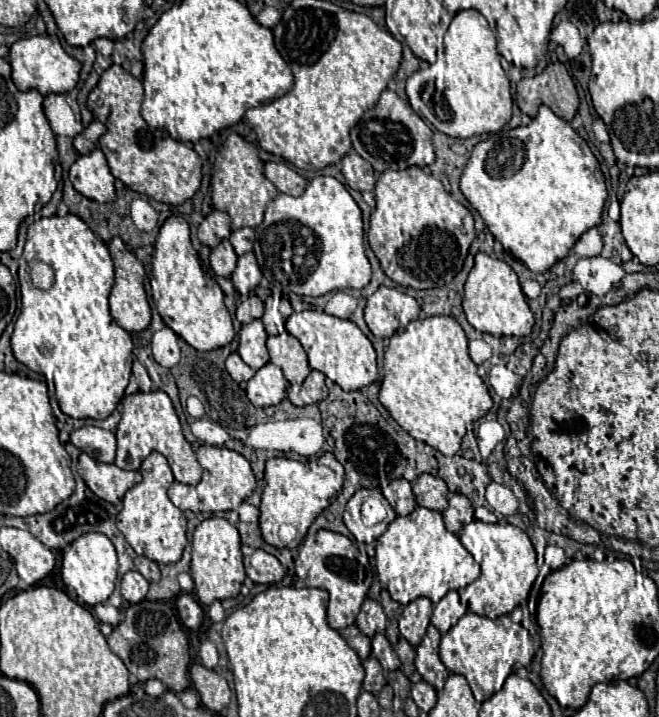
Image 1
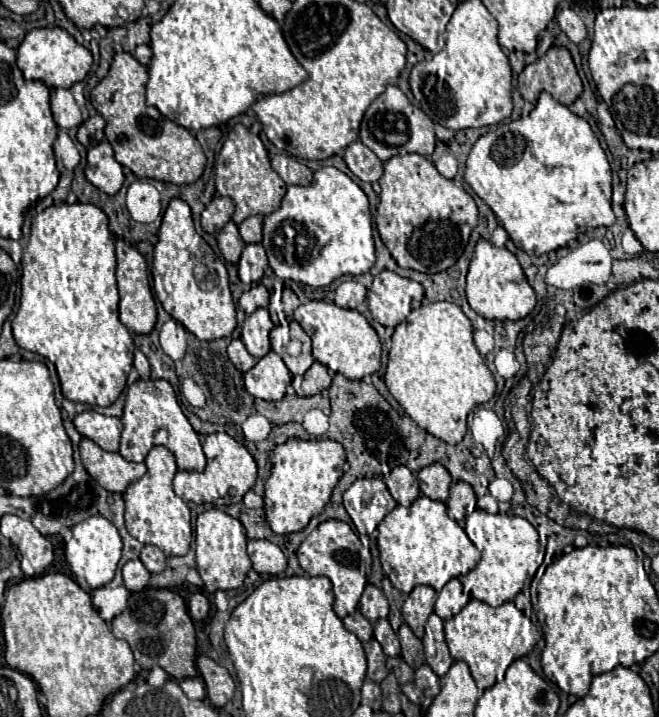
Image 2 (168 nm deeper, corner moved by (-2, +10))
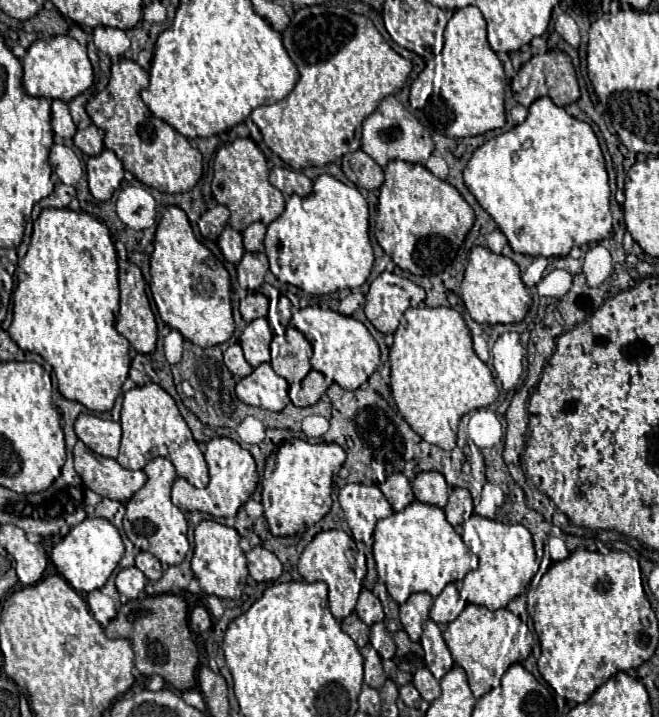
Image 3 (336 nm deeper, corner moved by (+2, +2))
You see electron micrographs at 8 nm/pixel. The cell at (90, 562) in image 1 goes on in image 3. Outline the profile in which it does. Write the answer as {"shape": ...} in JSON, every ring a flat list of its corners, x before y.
{"shape":[[86,518,78,526,74,526,54,548,52,548,52,562,56,564,58,572,68,580,68,584,76,592,92,592,106,584,114,568,118,566,120,558,124,556,124,544,116,526,106,518]]}

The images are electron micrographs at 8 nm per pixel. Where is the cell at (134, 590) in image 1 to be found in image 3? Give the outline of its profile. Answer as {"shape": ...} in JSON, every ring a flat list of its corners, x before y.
{"shape":[[124,568,116,574,116,590,126,598,138,598,146,586,146,576,136,568]]}

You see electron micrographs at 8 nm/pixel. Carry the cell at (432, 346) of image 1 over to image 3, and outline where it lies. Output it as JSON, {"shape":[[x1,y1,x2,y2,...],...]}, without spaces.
{"shape":[[408,308,390,348,390,390,394,402,426,442,452,450,460,418,498,398,490,368,476,356,470,330,454,308]]}

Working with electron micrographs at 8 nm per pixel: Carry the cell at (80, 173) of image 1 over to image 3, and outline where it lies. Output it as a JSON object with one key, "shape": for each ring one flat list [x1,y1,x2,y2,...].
{"shape":[[104,150,86,162,90,192,96,200,110,200,124,178,124,166,112,150]]}

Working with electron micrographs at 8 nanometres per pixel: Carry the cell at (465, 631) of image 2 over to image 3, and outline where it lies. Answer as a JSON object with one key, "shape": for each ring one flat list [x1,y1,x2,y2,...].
{"shape":[[468,604,456,620,452,620,444,630,444,640,452,652,454,664,462,666,468,674,472,694,476,698,484,696,499,686,502,674,516,662,528,658,532,651,532,633,527,625,514,616,510,610,488,610,484,606]]}

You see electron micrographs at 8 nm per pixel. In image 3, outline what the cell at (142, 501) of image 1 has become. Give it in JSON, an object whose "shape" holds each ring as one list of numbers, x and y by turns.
{"shape":[[152,458,146,466,144,472,148,474,148,482,130,498,126,506,126,516,124,516,124,532,130,538,130,542,138,550,148,550,154,554,162,564,172,566,180,564,190,550,188,544,188,524,184,514,170,502,170,490,176,480,176,470,168,458]]}

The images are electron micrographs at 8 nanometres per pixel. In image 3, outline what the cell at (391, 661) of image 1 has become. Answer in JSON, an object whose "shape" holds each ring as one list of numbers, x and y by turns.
{"shape":[[382,622,374,624,370,628,370,644,376,648,376,652,380,652,380,656,386,660,386,658,392,658,394,652,396,652,396,646,394,646,394,640,392,640,392,634,386,630,386,626]]}

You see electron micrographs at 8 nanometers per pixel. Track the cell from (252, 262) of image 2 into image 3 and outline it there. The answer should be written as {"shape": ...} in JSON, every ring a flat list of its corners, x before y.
{"shape":[[246,252,242,262,237,265,239,285,246,290,256,290,264,282,264,274,268,272,268,258,264,252]]}

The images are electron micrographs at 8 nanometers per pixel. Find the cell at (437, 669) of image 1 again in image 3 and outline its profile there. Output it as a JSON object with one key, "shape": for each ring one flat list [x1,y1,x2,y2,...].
{"shape":[[428,620,424,624,424,634,422,634,422,648,426,652,426,666,428,670,434,674,434,678,442,678,452,666,454,666,454,660,450,656,450,650,442,638,442,632,438,628,436,622]]}

